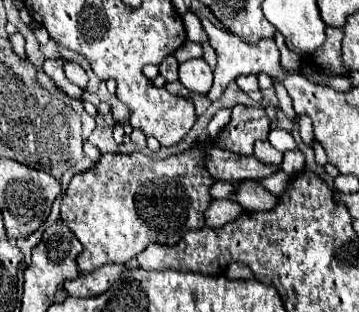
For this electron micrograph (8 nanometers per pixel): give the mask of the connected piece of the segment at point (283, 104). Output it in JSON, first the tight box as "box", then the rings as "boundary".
{"box":[275,80,295,118],"boundary":[[[275,80],[275,90],[277,90],[277,96],[279,96],[279,108],[281,112],[287,116],[287,118],[295,118],[295,110],[293,110],[293,104],[291,104],[291,98],[287,94],[287,90]]]}

